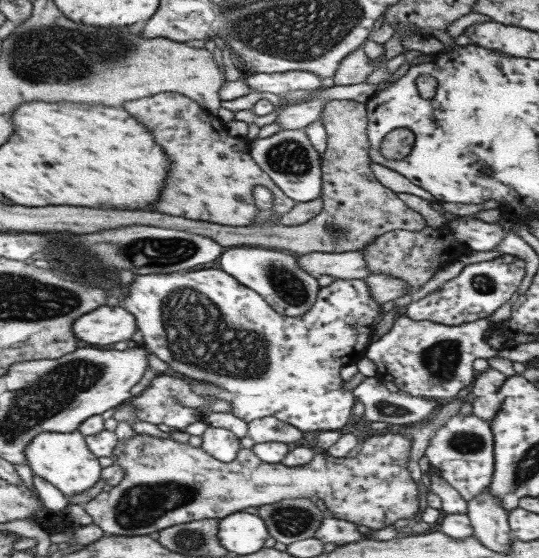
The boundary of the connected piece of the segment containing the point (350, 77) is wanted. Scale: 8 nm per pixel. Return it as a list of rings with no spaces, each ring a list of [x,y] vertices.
[[[363,47],[349,52],[341,60],[340,66],[336,69],[336,75],[333,75],[334,85],[355,85],[367,81],[367,76],[375,69],[371,60],[365,55]]]

